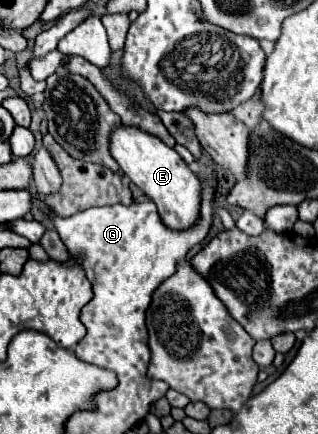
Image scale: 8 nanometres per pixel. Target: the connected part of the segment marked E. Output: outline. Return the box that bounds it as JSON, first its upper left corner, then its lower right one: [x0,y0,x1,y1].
[110,124,202,230]

